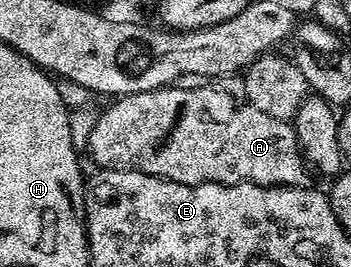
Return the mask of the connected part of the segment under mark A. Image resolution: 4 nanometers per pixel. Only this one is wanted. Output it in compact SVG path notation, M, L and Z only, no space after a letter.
M170 85L161 87L157 91L147 93L135 93L123 95L112 100L113 103L105 112L98 114L94 121L94 127L90 131L87 148L89 155L98 164L98 168L107 171L138 171L148 175L157 175L160 179L170 179L183 185L199 185L200 183L254 183L260 187L304 187L305 171L307 172L307 160L301 151L301 142L297 139L297 128L292 122L276 119L260 112L246 101L236 103L225 91L220 91L217 85L205 85L209 87L181 87L185 85Z

